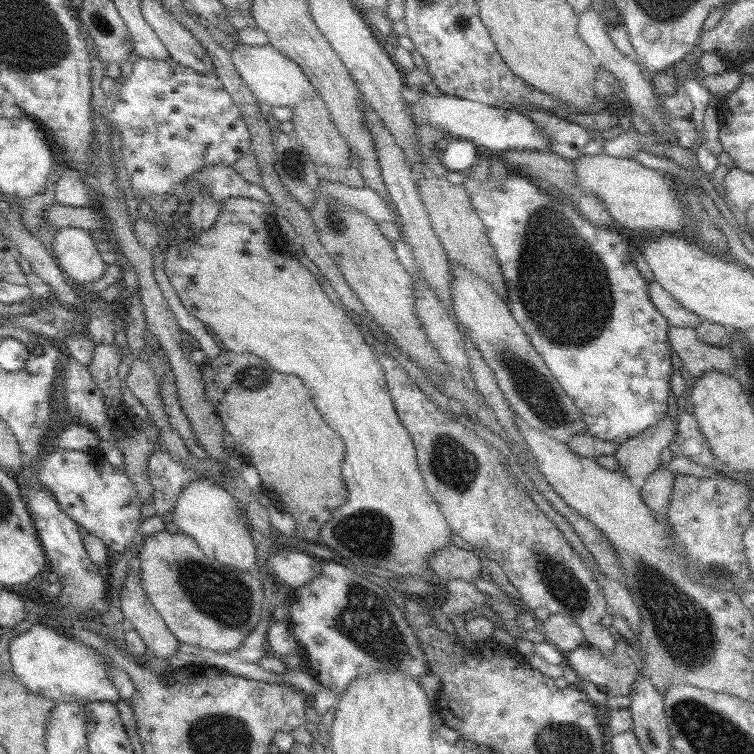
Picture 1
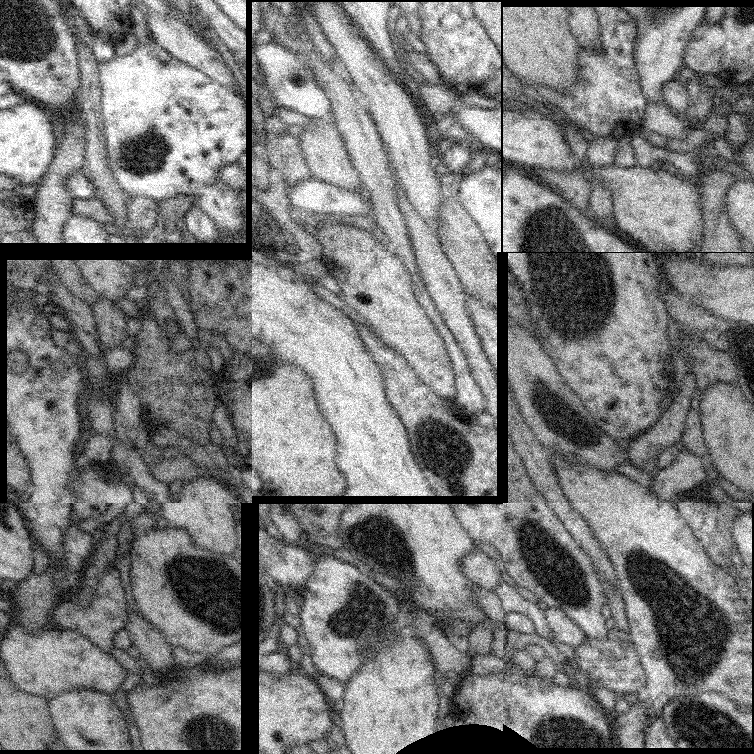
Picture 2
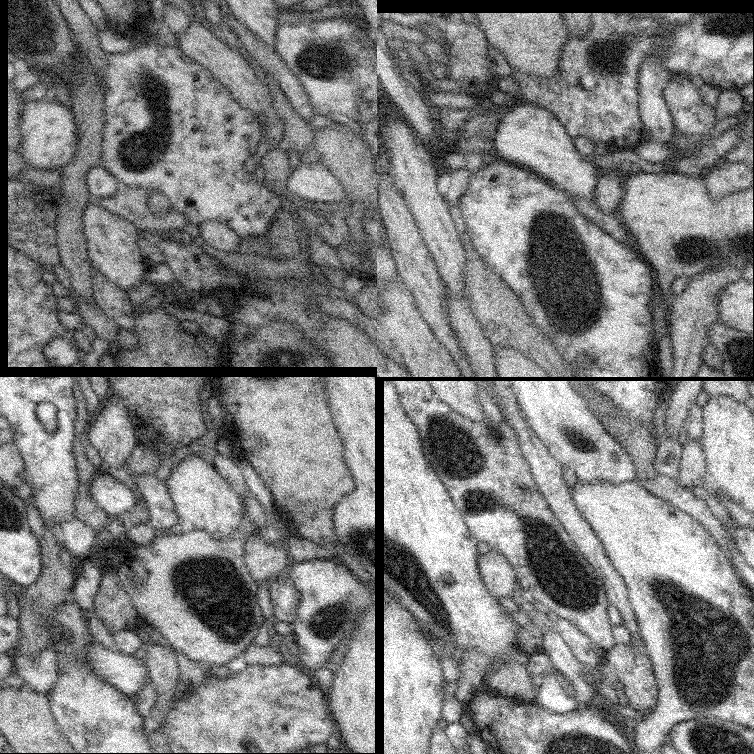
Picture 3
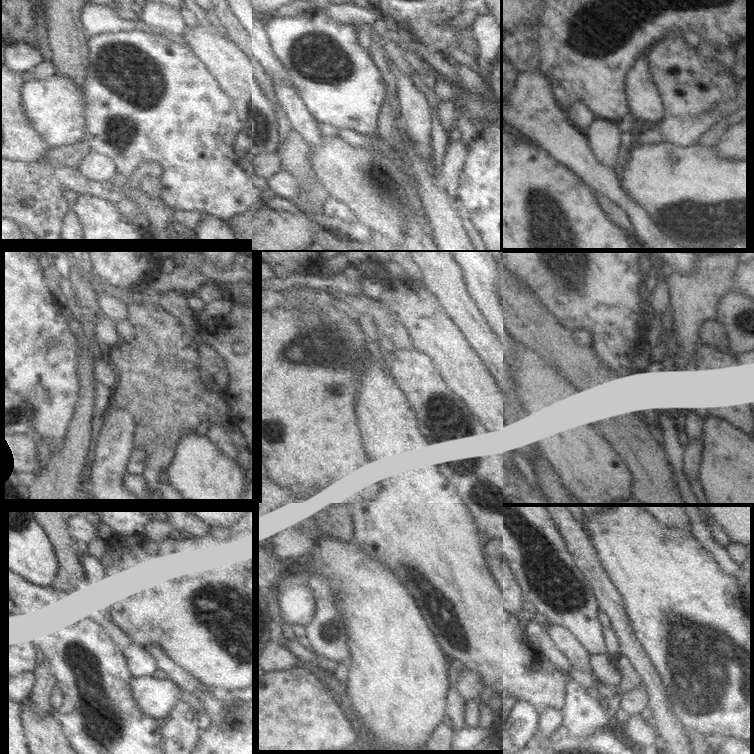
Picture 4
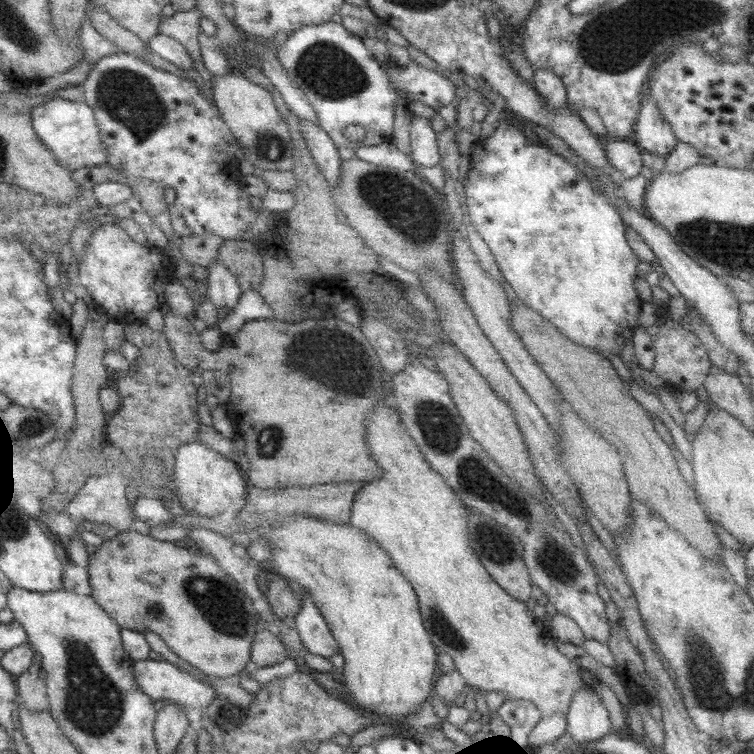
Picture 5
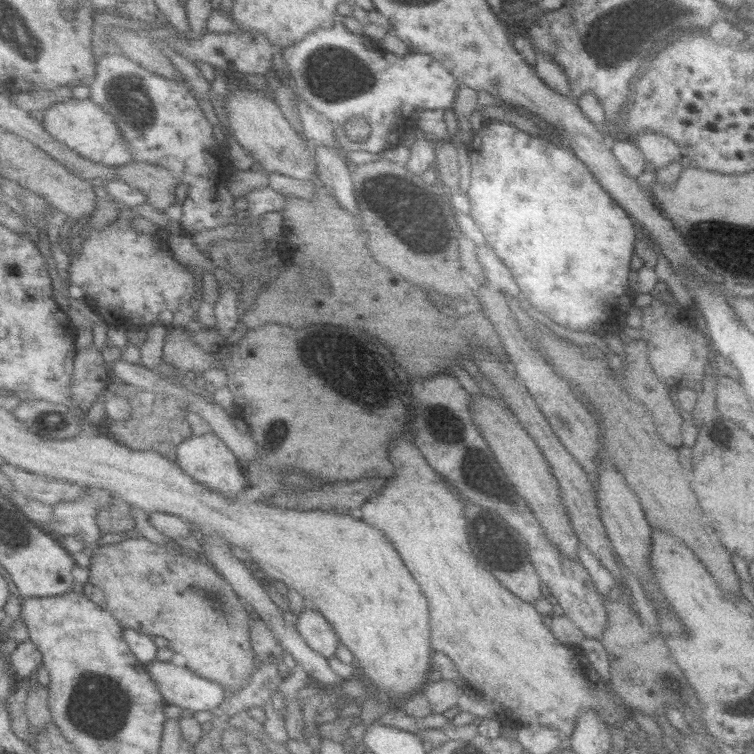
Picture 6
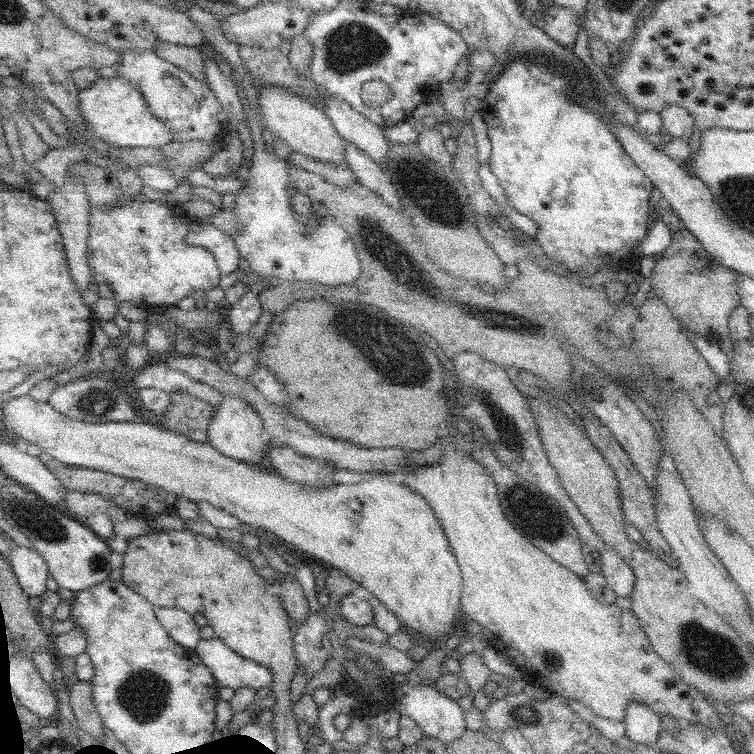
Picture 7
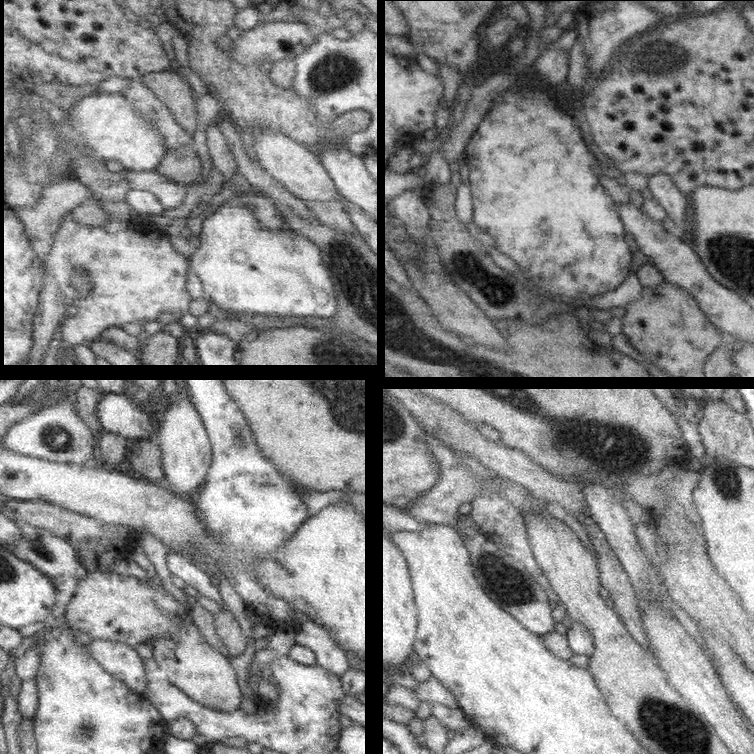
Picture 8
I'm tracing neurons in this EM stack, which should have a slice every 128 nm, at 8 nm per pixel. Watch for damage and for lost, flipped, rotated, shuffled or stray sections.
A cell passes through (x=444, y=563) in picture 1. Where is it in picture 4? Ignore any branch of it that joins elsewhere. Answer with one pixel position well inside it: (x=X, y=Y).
(x=501, y=558)

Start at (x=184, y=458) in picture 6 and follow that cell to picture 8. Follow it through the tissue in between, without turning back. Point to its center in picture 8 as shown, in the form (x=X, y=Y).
(x=187, y=450)

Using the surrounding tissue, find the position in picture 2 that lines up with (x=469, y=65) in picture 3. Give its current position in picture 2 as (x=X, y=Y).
(x=469, y=54)

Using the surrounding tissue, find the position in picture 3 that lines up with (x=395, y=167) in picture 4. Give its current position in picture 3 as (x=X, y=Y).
(x=399, y=190)

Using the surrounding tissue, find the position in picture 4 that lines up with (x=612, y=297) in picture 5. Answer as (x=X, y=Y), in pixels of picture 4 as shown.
(x=608, y=283)

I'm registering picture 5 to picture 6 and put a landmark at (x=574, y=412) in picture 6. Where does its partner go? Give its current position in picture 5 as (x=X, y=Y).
(x=574, y=412)

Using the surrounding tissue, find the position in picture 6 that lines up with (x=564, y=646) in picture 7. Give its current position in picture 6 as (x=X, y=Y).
(x=526, y=682)

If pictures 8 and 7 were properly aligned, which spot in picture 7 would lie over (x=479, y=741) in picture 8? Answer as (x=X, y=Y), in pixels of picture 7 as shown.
(x=523, y=682)

